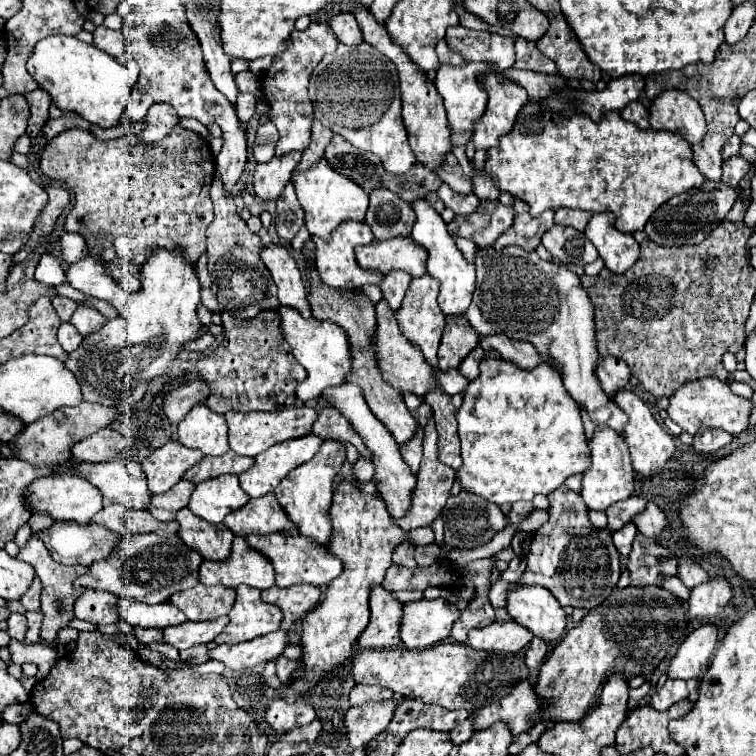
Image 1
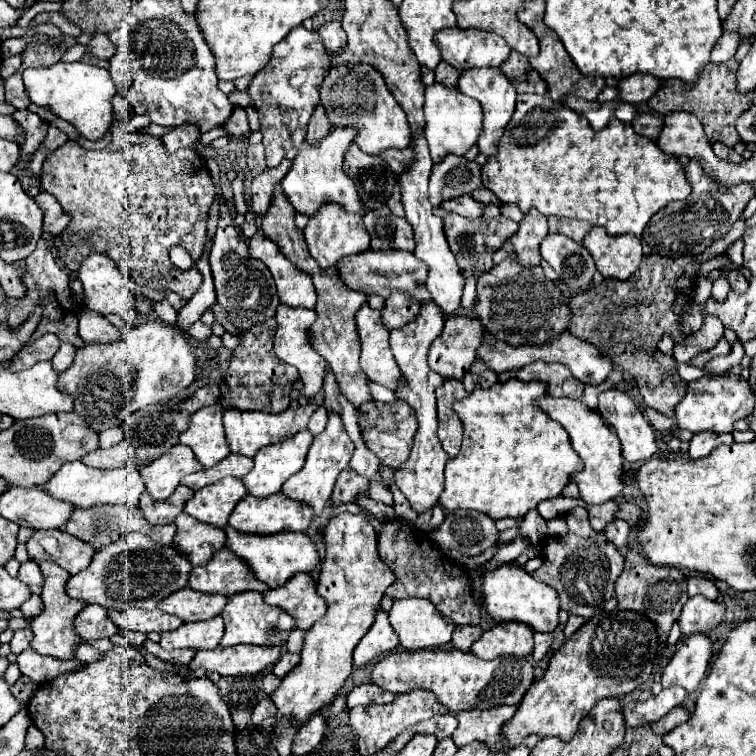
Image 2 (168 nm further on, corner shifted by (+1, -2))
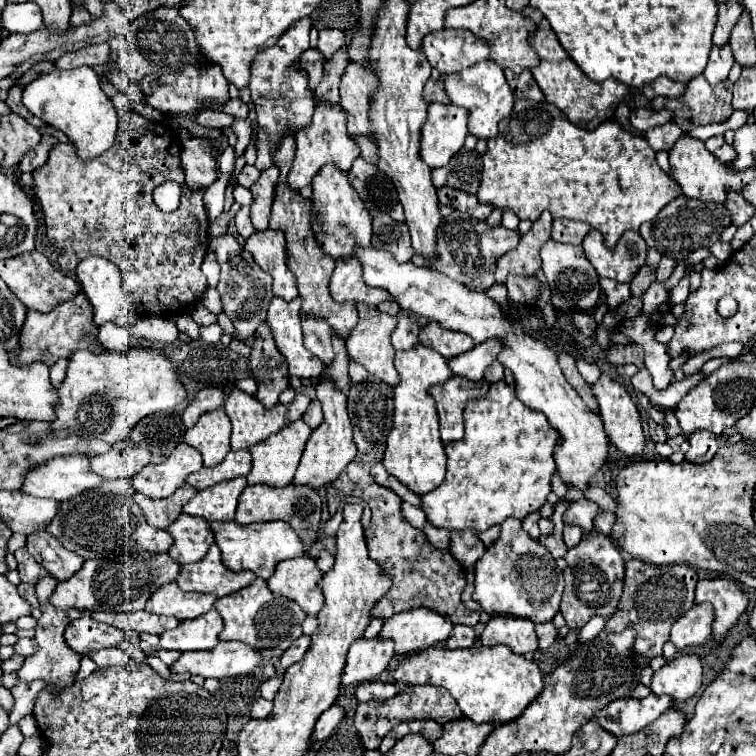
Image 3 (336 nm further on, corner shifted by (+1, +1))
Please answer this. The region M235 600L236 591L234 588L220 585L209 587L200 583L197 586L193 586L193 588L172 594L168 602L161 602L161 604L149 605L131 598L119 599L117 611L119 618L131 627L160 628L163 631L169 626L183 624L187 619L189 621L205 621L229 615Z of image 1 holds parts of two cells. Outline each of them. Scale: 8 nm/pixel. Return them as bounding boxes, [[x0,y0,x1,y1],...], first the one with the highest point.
[[168,583,235,621],[118,598,186,631]]

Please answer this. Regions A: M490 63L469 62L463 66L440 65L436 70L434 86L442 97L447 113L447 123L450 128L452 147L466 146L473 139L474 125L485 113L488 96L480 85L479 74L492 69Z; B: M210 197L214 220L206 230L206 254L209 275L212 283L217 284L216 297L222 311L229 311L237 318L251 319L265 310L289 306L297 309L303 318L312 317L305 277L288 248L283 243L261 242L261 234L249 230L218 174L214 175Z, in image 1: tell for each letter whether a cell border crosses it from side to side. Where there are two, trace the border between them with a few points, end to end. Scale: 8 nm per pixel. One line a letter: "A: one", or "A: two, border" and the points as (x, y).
A: one
B: two, border (265, 242), (259, 253), (260, 259), (268, 269), (277, 288), (276, 298), (280, 305)

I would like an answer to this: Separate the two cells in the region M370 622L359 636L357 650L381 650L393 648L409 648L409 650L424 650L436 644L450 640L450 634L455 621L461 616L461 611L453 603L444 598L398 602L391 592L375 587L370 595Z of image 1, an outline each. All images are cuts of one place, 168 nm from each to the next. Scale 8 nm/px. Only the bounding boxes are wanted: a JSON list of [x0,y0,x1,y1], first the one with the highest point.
[[357,587,403,650],[399,598,461,650]]

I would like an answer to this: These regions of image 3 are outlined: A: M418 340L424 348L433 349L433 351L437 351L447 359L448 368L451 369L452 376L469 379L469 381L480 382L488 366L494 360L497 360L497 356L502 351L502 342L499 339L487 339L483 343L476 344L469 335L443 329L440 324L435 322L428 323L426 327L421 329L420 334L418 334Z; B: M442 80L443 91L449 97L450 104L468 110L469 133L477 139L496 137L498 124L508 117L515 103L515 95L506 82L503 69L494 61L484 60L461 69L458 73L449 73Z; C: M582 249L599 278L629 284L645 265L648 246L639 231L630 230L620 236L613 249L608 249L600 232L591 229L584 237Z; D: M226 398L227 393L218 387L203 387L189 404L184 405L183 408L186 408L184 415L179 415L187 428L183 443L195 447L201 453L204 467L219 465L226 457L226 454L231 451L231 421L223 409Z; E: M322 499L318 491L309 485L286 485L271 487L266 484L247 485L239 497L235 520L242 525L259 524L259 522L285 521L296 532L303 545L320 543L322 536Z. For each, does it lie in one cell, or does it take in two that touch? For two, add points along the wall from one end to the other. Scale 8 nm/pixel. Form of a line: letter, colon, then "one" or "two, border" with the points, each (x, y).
A: two, border (477, 344), (462, 352), (447, 360)
B: one
C: one
D: two, border (222, 407), (207, 410), (192, 426), (187, 428)
E: one

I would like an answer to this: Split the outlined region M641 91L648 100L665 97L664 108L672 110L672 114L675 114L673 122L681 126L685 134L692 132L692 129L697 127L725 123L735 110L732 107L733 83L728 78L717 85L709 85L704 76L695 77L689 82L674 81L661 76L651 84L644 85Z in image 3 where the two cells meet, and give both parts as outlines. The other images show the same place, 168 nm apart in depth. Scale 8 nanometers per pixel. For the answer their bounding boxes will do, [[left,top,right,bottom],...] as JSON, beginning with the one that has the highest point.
[[641,76,688,100],[664,76,733,134]]

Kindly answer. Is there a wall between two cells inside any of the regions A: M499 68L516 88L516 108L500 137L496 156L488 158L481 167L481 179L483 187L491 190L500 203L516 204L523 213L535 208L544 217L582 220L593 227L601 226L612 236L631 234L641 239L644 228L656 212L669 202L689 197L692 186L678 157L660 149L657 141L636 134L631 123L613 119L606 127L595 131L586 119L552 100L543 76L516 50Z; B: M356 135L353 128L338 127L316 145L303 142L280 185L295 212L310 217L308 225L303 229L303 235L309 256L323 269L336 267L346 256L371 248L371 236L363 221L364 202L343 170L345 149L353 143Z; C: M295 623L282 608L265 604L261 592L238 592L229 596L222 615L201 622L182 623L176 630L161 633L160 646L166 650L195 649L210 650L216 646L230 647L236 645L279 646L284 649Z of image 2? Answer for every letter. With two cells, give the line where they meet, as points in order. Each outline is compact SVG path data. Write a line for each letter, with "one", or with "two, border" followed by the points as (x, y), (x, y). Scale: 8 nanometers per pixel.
A: two, border (547, 94), (519, 93), (517, 95)
B: two, border (362, 215), (346, 211), (339, 204), (326, 203), (310, 217)
C: two, border (221, 615), (224, 631), (219, 645)

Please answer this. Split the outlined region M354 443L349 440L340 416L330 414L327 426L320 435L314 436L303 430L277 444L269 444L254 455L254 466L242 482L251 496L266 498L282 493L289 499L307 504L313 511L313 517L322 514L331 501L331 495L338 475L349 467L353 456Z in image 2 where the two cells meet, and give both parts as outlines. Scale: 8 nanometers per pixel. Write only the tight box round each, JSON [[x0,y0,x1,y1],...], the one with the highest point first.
[[281,414,354,517],[242,429,314,498]]

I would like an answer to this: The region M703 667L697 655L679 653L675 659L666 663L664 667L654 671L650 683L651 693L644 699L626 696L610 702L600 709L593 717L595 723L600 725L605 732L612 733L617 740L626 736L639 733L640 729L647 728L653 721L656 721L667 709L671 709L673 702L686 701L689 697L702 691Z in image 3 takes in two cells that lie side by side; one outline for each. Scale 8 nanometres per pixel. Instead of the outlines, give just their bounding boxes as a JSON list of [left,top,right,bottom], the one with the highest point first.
[[651,653,703,702],[593,693,673,740]]

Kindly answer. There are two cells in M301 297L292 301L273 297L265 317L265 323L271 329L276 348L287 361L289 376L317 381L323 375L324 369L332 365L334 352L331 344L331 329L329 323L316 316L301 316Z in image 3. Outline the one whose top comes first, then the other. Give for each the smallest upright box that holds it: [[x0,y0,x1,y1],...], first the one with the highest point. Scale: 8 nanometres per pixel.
[[265,297,323,381],[301,316,334,367]]

